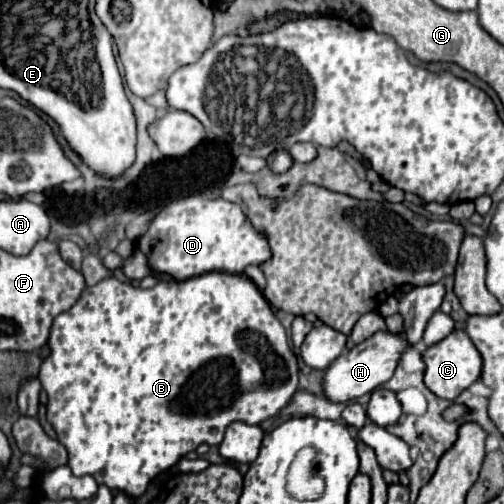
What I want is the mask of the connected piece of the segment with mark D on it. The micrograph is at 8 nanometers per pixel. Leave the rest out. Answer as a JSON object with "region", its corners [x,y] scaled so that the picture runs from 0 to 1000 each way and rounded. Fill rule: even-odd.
{"region":[[[401,387],[365,391],[329,407],[298,442],[294,462],[270,474],[270,490],[290,502],[306,538],[333,542],[353,558],[413,538],[480,542],[488,526],[516,526],[536,510],[528,466],[496,450],[496,438],[468,403]]]}

